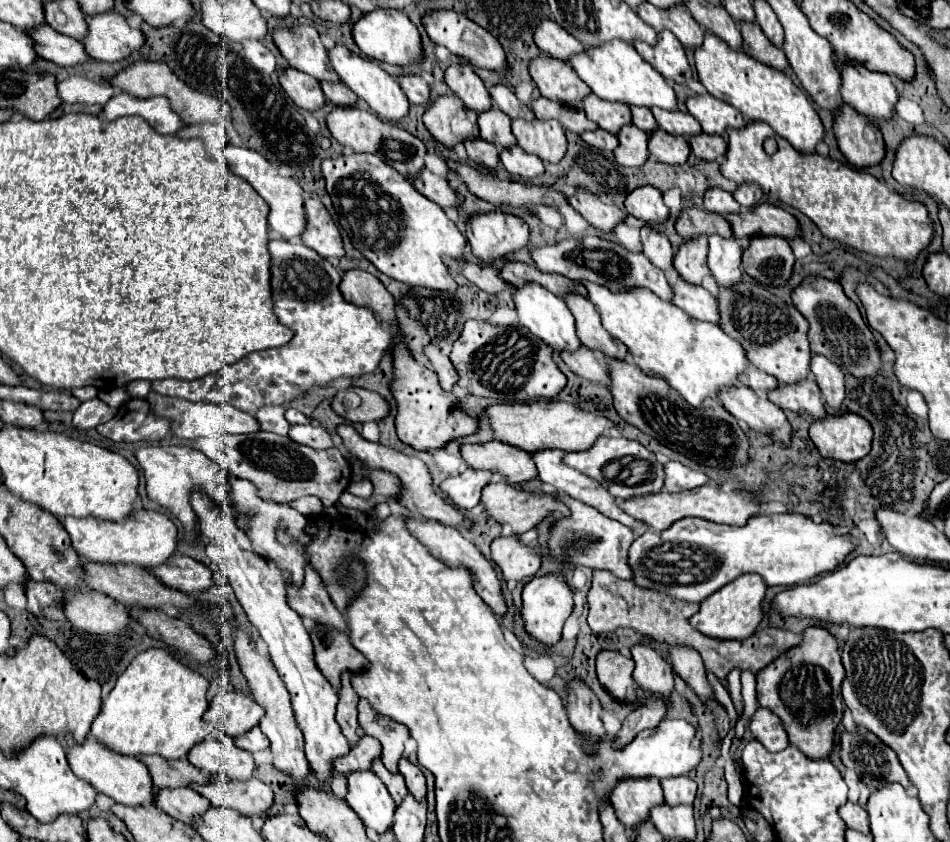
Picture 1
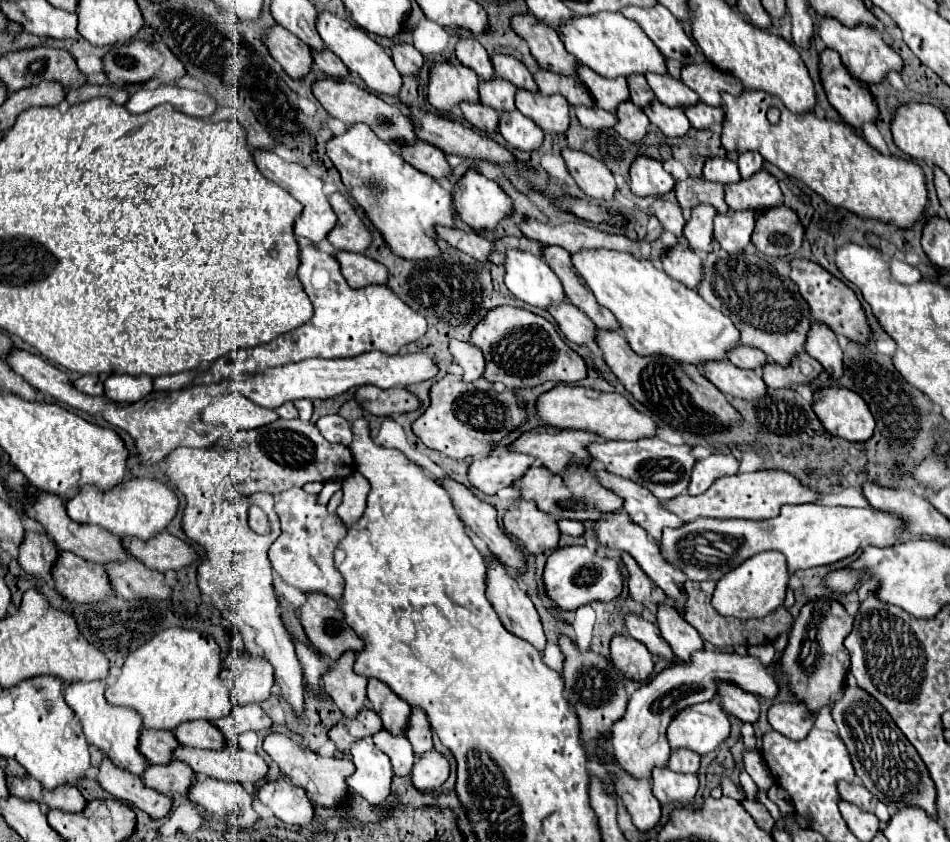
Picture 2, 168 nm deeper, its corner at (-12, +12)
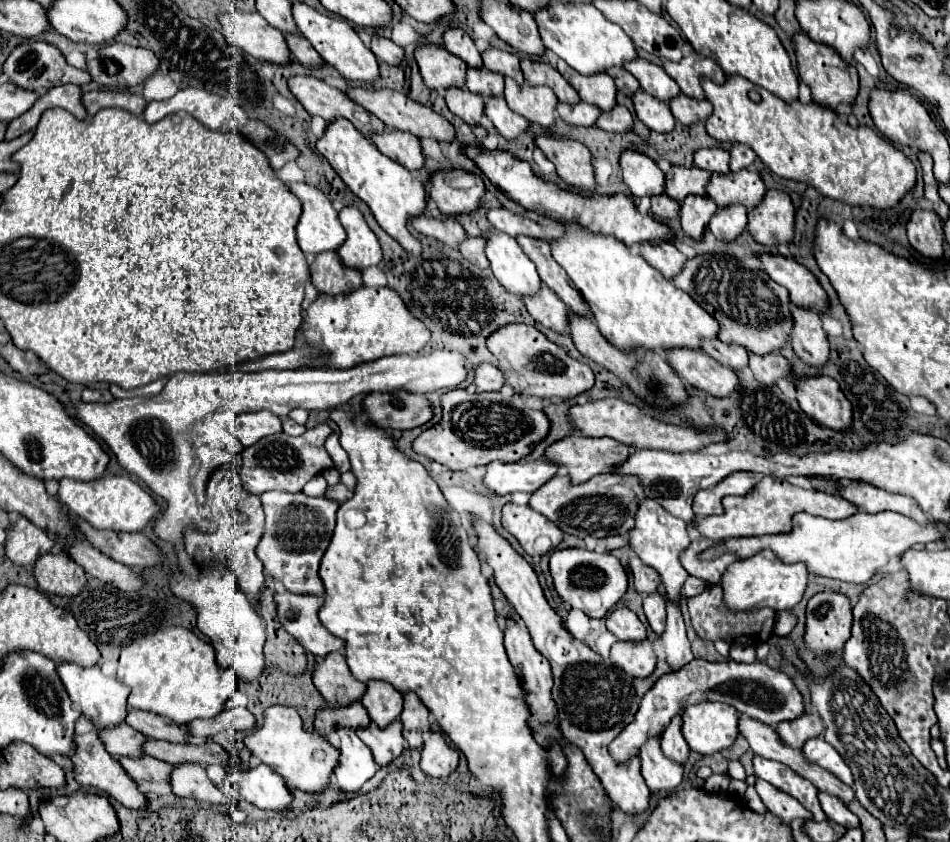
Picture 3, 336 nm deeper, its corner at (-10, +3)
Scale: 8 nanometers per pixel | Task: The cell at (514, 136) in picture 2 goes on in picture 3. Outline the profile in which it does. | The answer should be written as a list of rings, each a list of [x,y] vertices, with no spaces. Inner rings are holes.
[[[486,97],[484,113],[490,117],[490,121],[498,129],[498,133],[504,135],[506,139],[516,139],[520,133],[524,133],[528,129],[528,121],[524,117],[520,117],[518,113],[514,113],[506,105],[504,97]]]

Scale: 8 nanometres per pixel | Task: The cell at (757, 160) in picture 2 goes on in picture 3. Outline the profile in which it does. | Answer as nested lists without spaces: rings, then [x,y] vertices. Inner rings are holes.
[[[734,143],[730,147],[730,171],[746,169],[750,163],[754,163],[754,159],[756,159],[756,153],[748,145]]]

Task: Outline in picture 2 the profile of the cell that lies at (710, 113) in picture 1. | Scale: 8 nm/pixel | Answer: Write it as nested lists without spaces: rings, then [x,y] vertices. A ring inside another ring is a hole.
[[[710,62],[690,64],[682,68],[682,82],[692,88],[704,104],[710,106],[722,106],[722,92],[728,92],[732,96],[740,96],[744,92],[740,80],[736,76],[730,76],[726,72],[720,72]]]

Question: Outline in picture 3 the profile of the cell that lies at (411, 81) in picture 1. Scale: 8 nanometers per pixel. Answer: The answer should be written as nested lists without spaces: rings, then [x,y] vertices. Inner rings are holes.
[[[372,35],[370,51],[376,55],[376,59],[380,59],[388,65],[398,65],[404,59],[402,47],[398,47],[394,41],[390,41],[386,37],[380,37],[380,35]]]

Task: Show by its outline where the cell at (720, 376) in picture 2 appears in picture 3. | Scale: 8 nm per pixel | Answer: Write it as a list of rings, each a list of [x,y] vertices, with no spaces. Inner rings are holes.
[[[676,347],[666,353],[666,361],[670,367],[696,389],[702,389],[714,397],[728,397],[734,389],[738,389],[738,377],[728,367],[716,363],[710,355],[700,349]]]

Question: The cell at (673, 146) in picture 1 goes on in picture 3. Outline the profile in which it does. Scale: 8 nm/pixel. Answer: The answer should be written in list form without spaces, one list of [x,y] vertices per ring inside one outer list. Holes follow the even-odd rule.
[[[638,89],[632,95],[632,103],[634,103],[634,111],[638,115],[638,119],[652,131],[658,133],[670,133],[674,129],[674,115],[670,113],[668,103],[658,101],[656,97],[652,97],[650,93],[644,93],[642,89]]]

